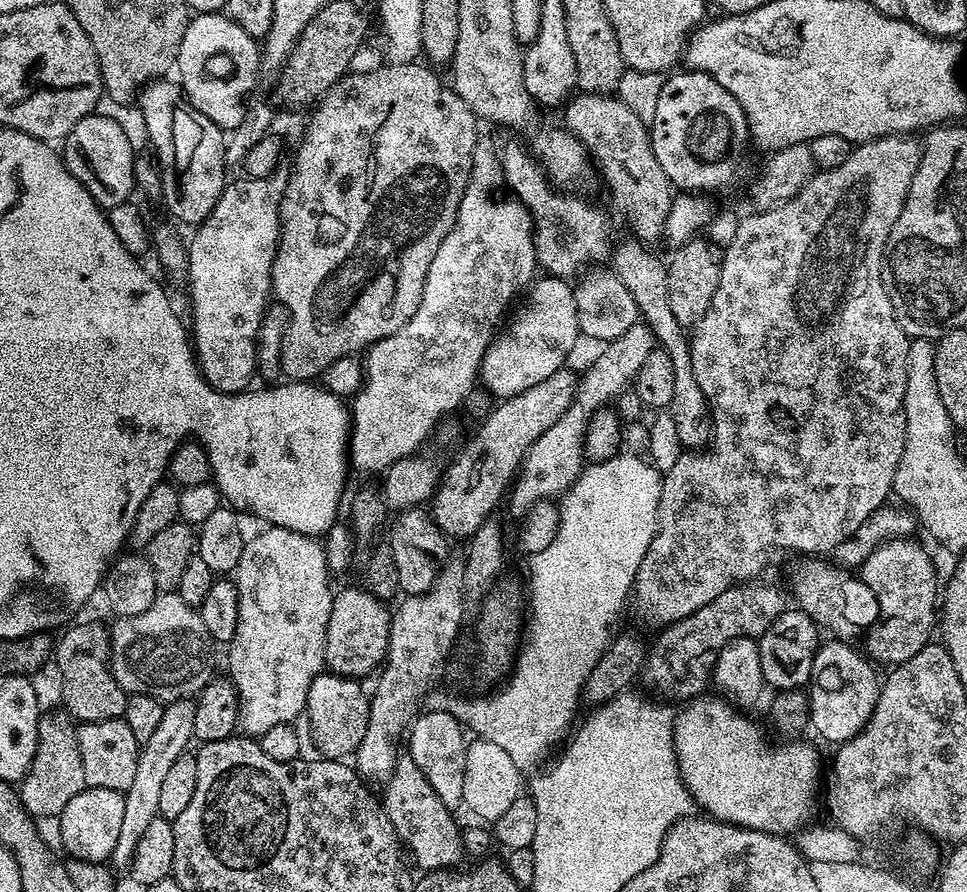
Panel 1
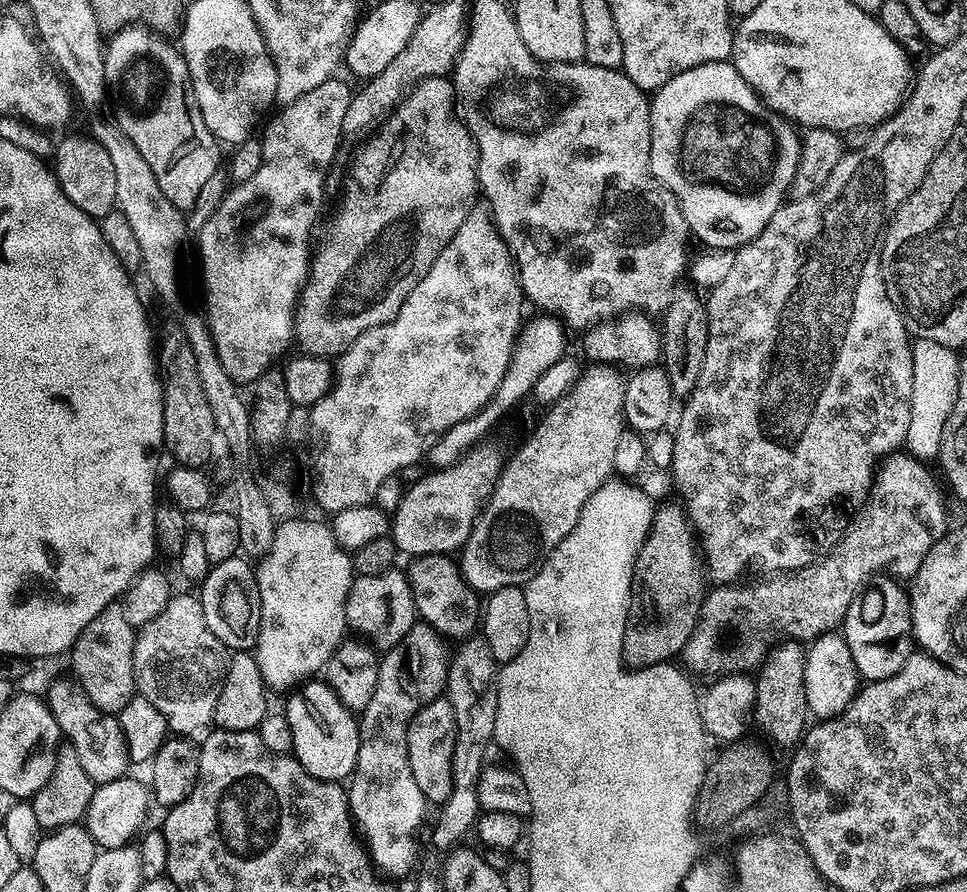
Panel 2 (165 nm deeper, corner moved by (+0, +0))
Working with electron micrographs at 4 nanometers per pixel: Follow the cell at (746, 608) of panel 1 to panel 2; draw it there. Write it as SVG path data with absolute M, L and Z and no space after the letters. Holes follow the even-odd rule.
M897 450L893 452L891 456L883 457L878 467L875 469L872 478L872 486L868 490L868 495L864 497L862 503L859 505L858 511L851 517L848 529L844 531L843 540L841 540L840 543L828 553L828 555L820 557L820 559L815 560L813 564L807 564L804 568L794 568L790 572L781 572L773 575L771 578L765 579L768 580L765 584L756 584L753 588L736 588L740 586L713 587L711 591L705 595L704 605L700 611L700 617L694 626L694 634L690 634L690 638L684 647L682 661L684 660L685 665L683 664L683 667L687 669L689 673L705 672L705 674L708 675L708 678L716 678L721 674L755 673L757 669L760 668L761 664L767 659L768 653L776 640L774 639L776 632L780 635L780 638L783 638L785 641L811 642L817 640L819 636L825 636L827 632L837 631L837 629L839 629L841 625L849 619L848 611L850 611L850 613L853 611L854 605L857 603L860 594L864 592L864 590L867 589L881 574L887 573L889 577L895 578L900 582L911 581L912 577L915 576L916 571L918 571L922 566L926 554L931 552L932 548L936 545L936 541L941 540L945 532L949 531L950 528L950 524L948 524L948 512L944 509L944 496L940 493L941 481L939 479L936 481L935 478L932 477L932 472L928 467L929 465L925 463L925 461L917 459L915 456L904 450Z

